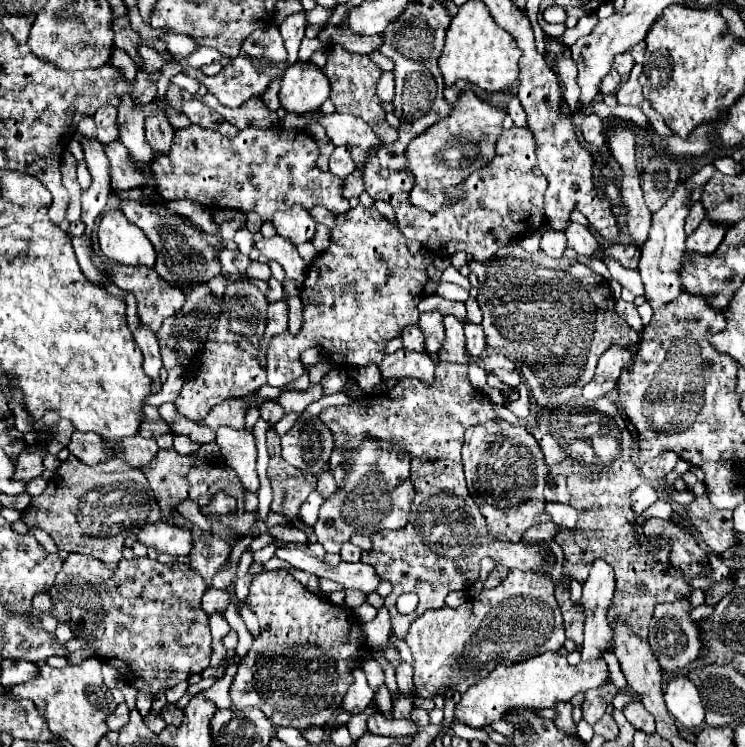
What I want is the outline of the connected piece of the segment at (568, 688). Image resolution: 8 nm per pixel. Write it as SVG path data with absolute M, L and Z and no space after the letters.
M545 652L533 656L531 660L523 660L523 664L497 664L485 680L473 684L455 706L455 720L469 728L483 728L495 720L507 716L507 712L515 708L553 708L559 700L571 700L575 694L585 692L589 688L599 688L609 680L609 666L605 660L585 660L577 666L571 666L565 656L555 652Z

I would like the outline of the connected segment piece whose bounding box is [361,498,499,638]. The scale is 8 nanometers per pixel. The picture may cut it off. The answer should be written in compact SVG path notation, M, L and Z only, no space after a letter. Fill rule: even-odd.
M471 498L467 500L467 504L461 502L451 502L445 506L445 510L441 510L441 518L439 520L409 520L401 530L383 530L383 532L375 532L371 536L373 540L373 548L361 554L361 562L371 564L379 576L383 580L389 580L393 584L393 592L385 598L385 606L389 608L391 614L391 624L393 624L393 632L399 638L405 638L407 628L411 626L411 622L421 616L425 610L429 608L441 608L445 606L445 596L453 590L465 590L469 588L477 578L479 578L479 560L483 556L499 556L499 554L485 554L485 550L489 548L489 534L485 528L485 518L479 512L477 504L471 502ZM405 592L415 592L419 596L419 604L415 608L415 612L403 616L399 614L399 610L395 608L395 602L401 594Z

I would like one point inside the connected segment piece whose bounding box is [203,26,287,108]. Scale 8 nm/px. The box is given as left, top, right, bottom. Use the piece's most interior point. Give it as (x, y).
(261, 59)

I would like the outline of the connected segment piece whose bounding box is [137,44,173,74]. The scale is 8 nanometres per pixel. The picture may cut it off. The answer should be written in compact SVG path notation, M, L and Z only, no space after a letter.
M139 44L139 46L137 46L137 52L139 52L139 56L143 58L143 66L141 66L139 70L141 70L141 72L147 72L147 74L159 72L159 70L163 68L163 64L167 64L167 62L173 58L169 52L159 54L157 50L153 50L153 48L147 46L147 44Z

